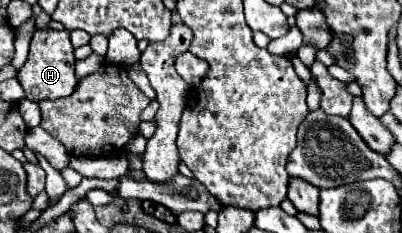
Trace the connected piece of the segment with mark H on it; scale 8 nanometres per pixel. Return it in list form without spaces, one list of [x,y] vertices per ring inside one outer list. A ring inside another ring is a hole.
[[[36,30],[30,40],[30,54],[22,70],[18,72],[18,82],[22,84],[26,98],[32,102],[40,102],[44,98],[64,98],[70,96],[76,88],[76,76],[74,76],[74,48],[70,44],[70,32],[68,30]]]

